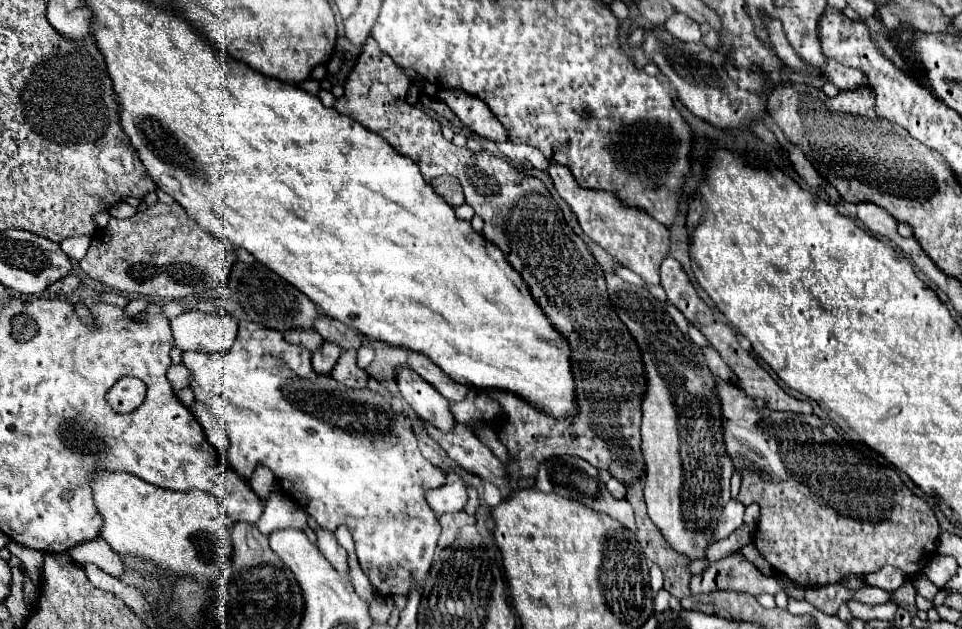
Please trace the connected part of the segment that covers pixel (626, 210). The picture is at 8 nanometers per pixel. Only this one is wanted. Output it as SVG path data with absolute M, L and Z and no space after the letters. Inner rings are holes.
M550 163L547 169L559 195L571 205L581 229L599 243L605 251L609 251L623 267L635 271L649 285L659 285L659 267L663 259L669 255L669 231L665 225L655 221L645 211L627 207L615 195L607 191L591 191L577 185L571 171L564 165Z

